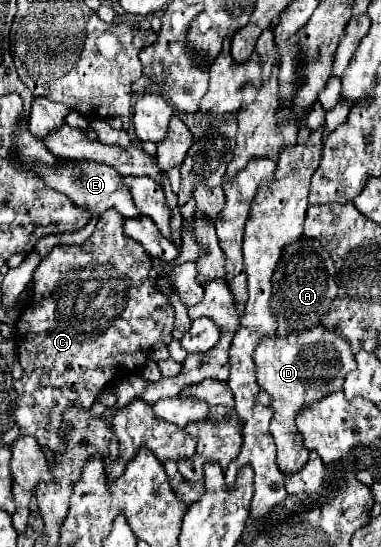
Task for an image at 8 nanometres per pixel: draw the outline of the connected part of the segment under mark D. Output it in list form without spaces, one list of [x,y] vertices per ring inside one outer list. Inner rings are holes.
[[[316,325],[314,329],[290,333],[286,337],[264,337],[254,351],[254,363],[260,389],[272,395],[270,405],[274,409],[274,417],[270,421],[270,433],[276,445],[277,463],[282,473],[294,473],[309,457],[300,433],[296,431],[294,417],[304,405],[320,401],[322,397],[342,389],[346,373],[356,367],[352,349],[334,331]]]

